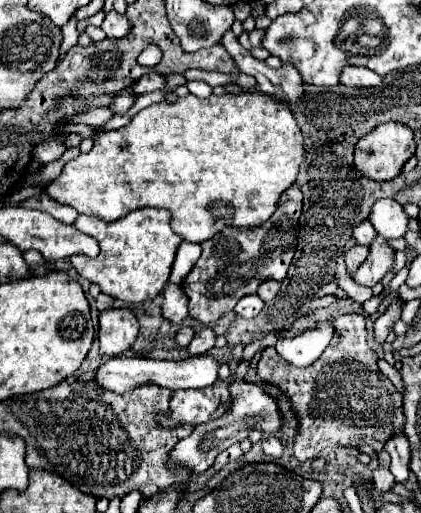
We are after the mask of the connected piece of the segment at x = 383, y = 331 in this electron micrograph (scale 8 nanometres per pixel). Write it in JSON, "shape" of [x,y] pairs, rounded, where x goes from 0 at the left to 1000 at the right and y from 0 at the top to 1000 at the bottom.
{"shape":[[[938,581],[929,593],[924,593],[924,600],[891,624],[891,663],[895,667],[914,667],[914,659],[924,655],[924,647],[929,647],[929,639],[933,639],[933,632],[943,628],[943,624],[952,624],[952,604],[957,604],[957,593],[962,593],[962,585],[952,585],[952,581]]]}

